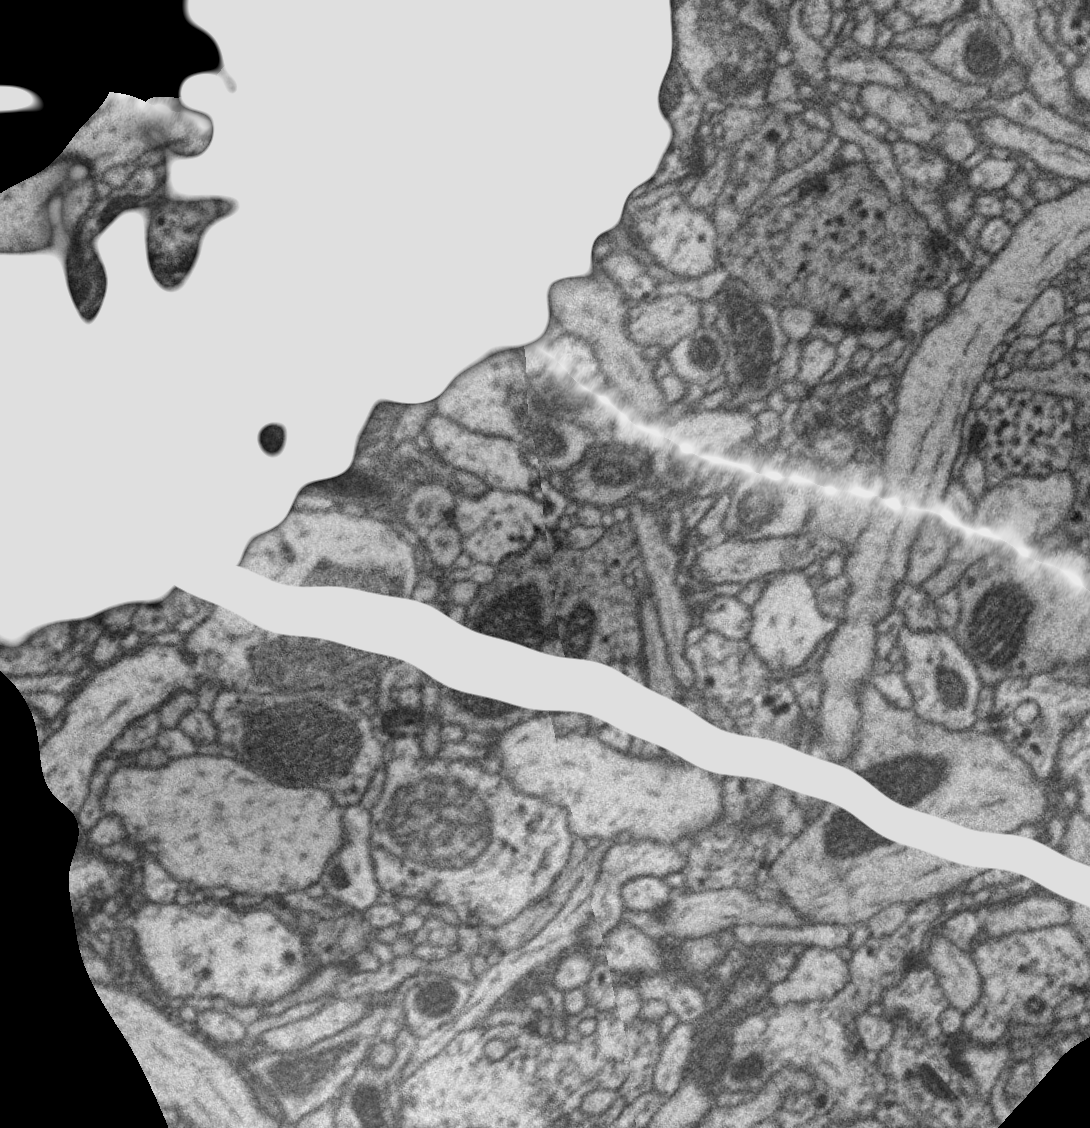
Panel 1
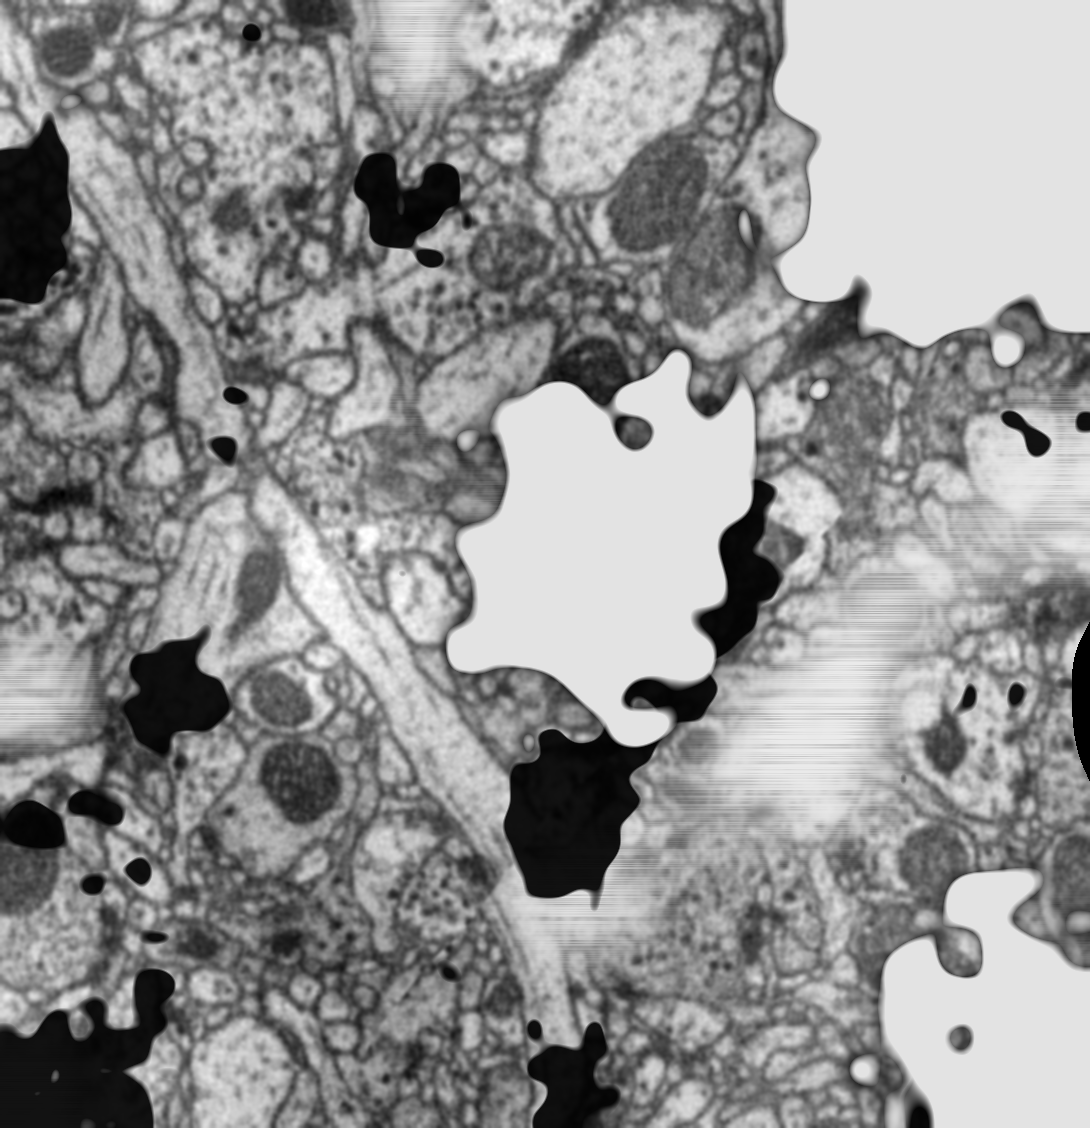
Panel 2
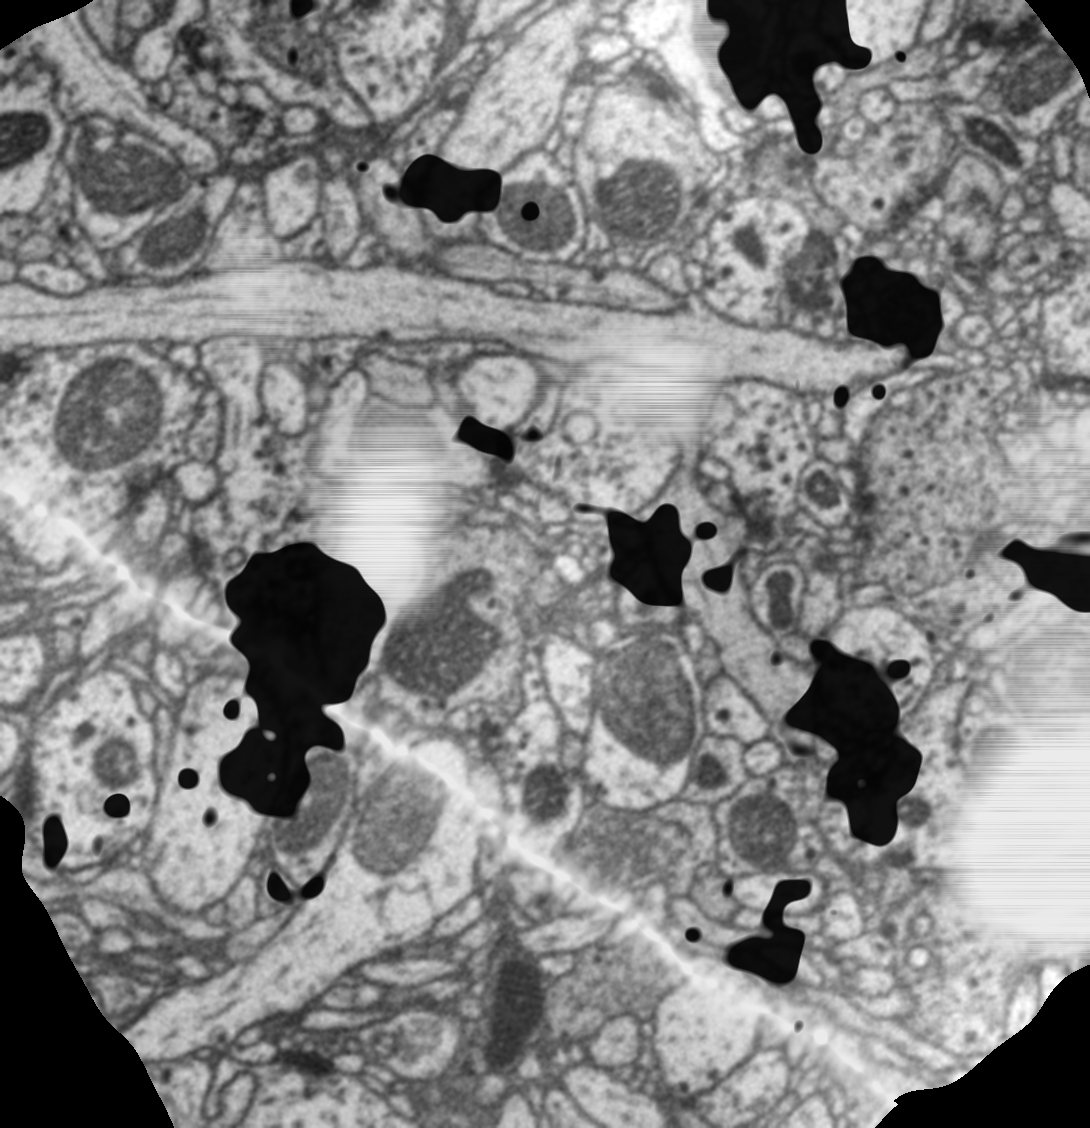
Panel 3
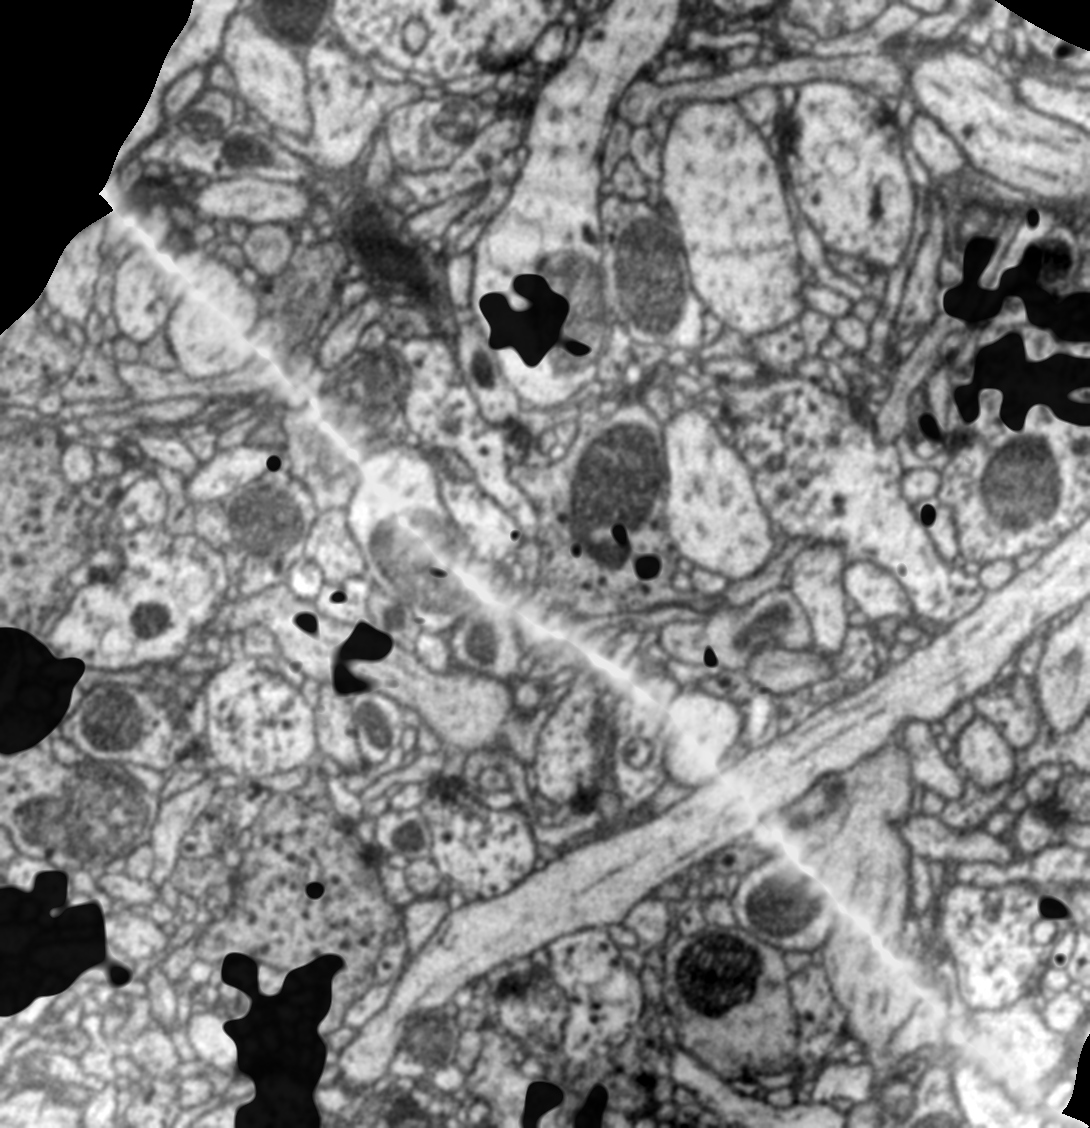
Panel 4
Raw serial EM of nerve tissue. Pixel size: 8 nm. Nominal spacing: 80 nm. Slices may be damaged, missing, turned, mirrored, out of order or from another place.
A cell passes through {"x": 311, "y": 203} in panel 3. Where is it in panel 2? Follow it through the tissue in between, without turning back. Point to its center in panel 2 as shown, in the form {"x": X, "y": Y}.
{"x": 160, "y": 463}

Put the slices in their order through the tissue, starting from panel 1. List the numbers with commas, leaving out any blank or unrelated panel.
1, 2, 4, 3

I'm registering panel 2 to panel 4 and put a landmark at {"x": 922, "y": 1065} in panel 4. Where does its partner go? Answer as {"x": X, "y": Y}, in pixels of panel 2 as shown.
{"x": 75, "y": 774}

